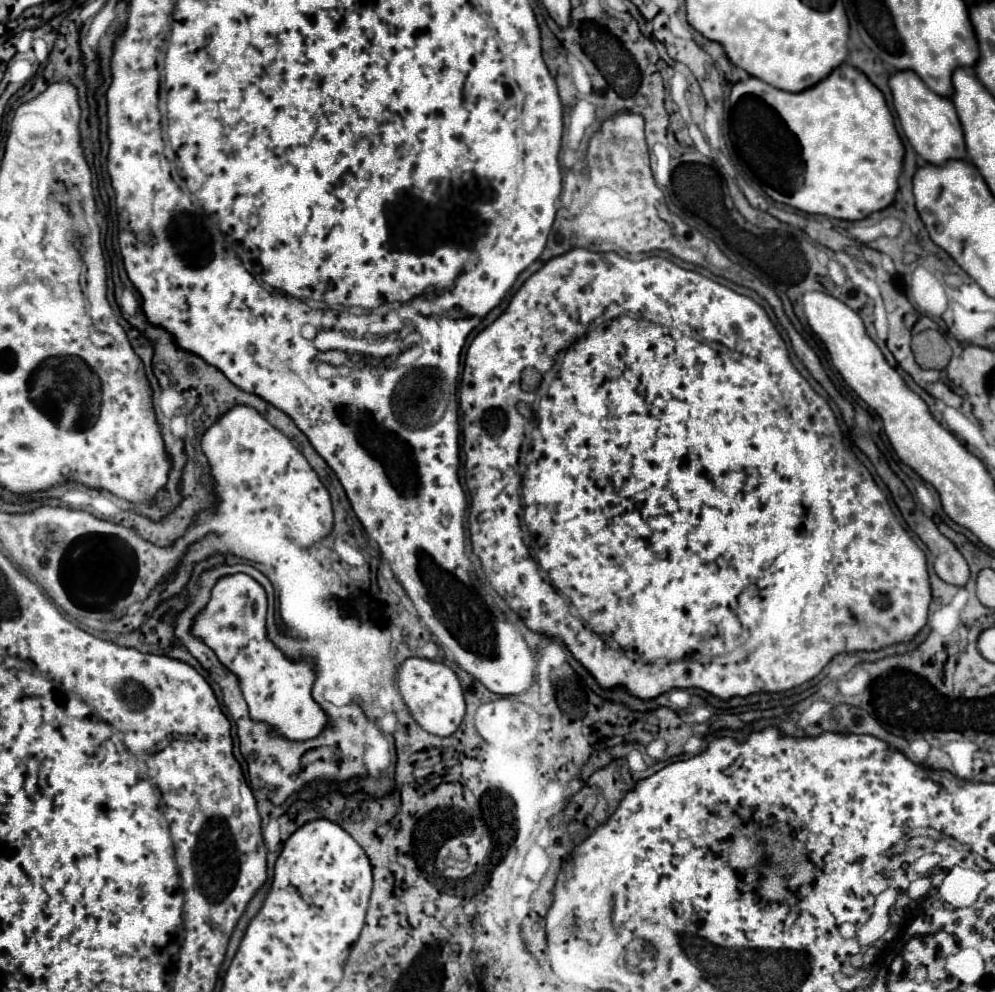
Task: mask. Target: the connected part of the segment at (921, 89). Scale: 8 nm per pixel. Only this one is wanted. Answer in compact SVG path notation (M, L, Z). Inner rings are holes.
M911 70L897 72L895 76L891 76L889 86L891 86L891 92L893 92L893 106L897 110L901 128L903 128L907 140L911 142L913 150L927 164L941 166L941 162L947 162L947 160L953 160L953 158L957 158L957 160L967 158L961 122L959 122L955 106L949 98L933 94L933 90L929 90L921 82L921 78Z

